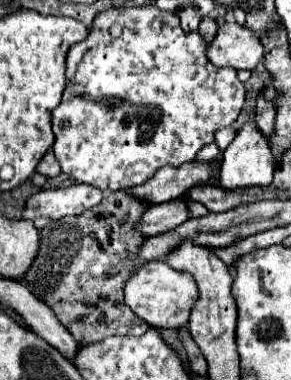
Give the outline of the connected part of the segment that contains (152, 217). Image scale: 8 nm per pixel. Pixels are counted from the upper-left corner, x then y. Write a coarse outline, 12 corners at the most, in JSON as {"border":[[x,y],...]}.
{"border":[[183,199],[153,205],[137,229],[153,237],[189,219]]}

